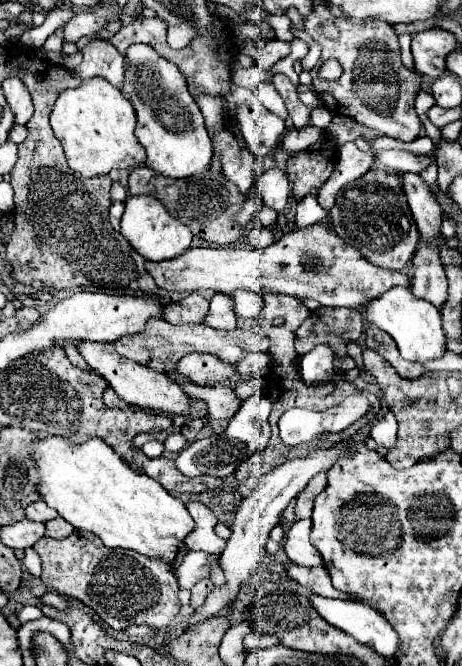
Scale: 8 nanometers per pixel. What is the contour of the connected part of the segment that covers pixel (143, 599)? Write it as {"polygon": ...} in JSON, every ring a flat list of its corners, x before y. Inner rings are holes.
{"polygon":[[80,530,64,540,44,536,34,544,34,550,42,558,42,582,46,588,90,606,114,630,124,630,132,624,166,628,180,610,176,576,164,560,148,558,134,550,106,548,98,536]]}

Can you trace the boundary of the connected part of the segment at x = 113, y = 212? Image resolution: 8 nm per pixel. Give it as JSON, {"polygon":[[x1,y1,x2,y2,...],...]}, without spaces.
{"polygon":[[112,202,110,206,110,224,114,230,120,230,120,216,124,212,124,204,122,202]]}

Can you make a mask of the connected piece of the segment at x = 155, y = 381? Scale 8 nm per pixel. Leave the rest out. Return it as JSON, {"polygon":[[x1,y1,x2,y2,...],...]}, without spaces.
{"polygon":[[80,342,76,344,84,360,92,370,104,376,104,380,114,388,114,392,128,404,138,406,138,408,148,408,148,410,160,410,160,412,172,412,180,416,190,414,190,396,176,384,172,382,166,374,154,372,142,364,136,364,124,356,120,356,110,342]]}

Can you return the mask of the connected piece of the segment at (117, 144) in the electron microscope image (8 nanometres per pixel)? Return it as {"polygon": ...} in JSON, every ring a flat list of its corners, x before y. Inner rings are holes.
{"polygon":[[100,76,86,78,80,86,62,90,50,114,50,126,64,148,68,166,82,176,108,174,114,168,134,168,144,162,144,146,140,146,134,134,134,106,128,104,128,98,124,98,120,90]]}

